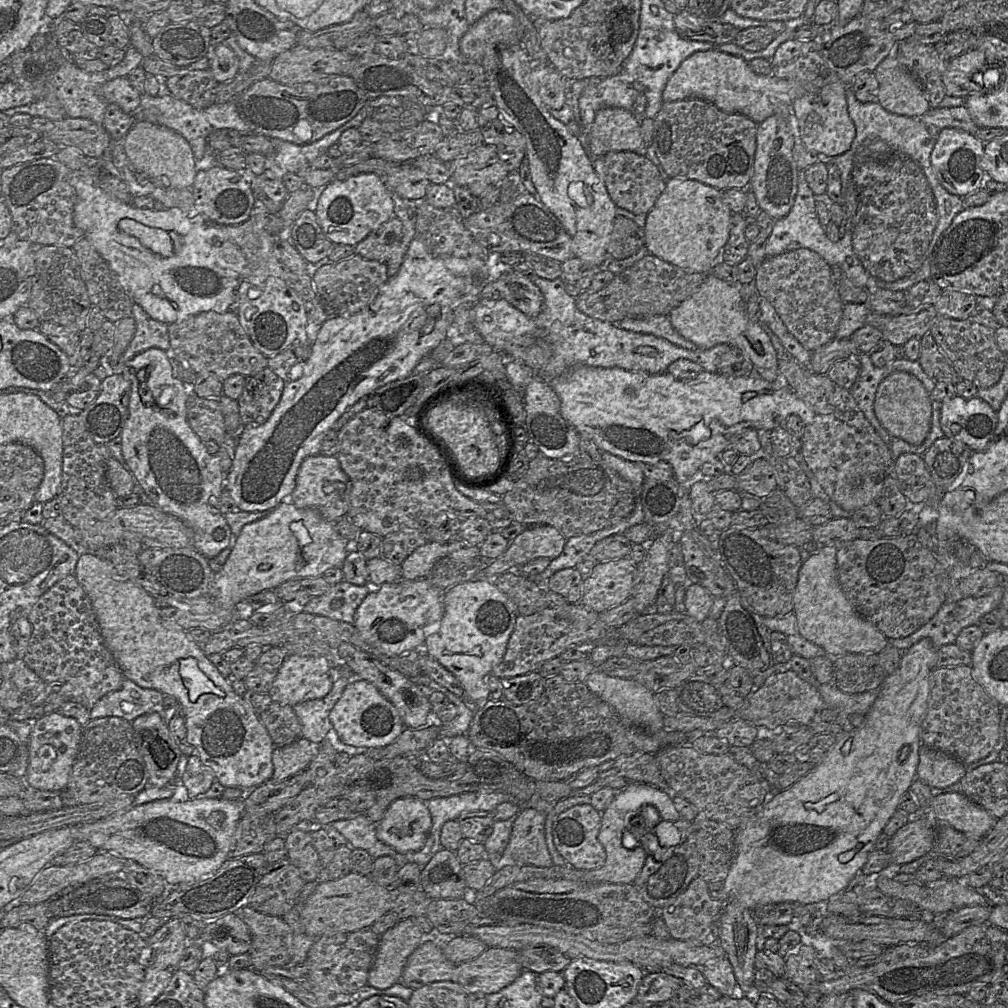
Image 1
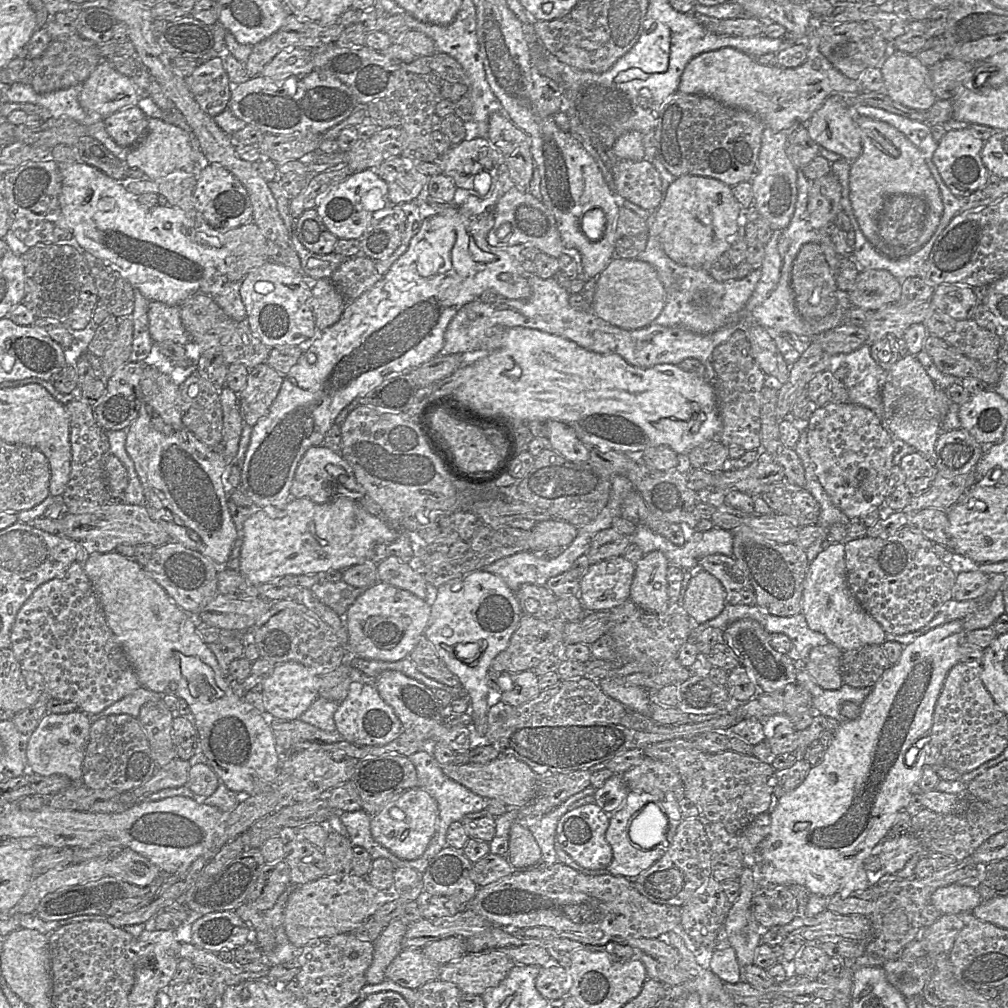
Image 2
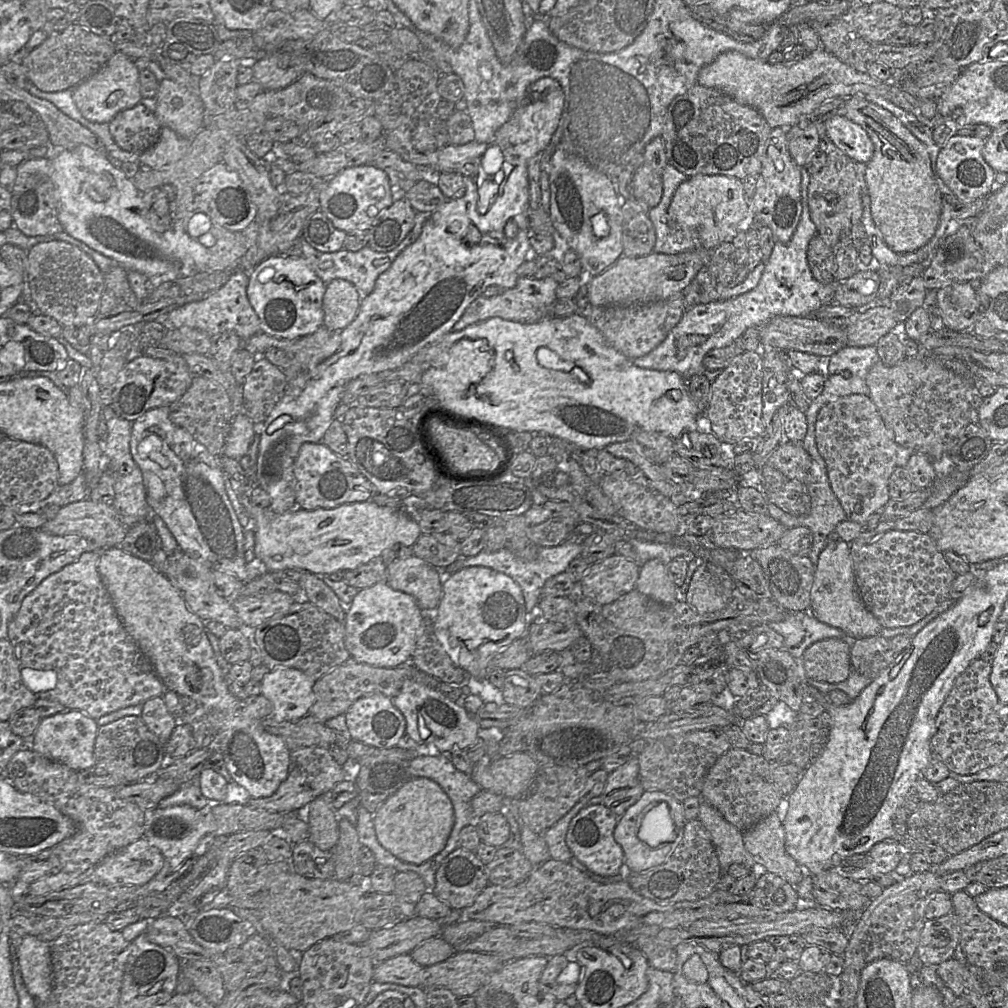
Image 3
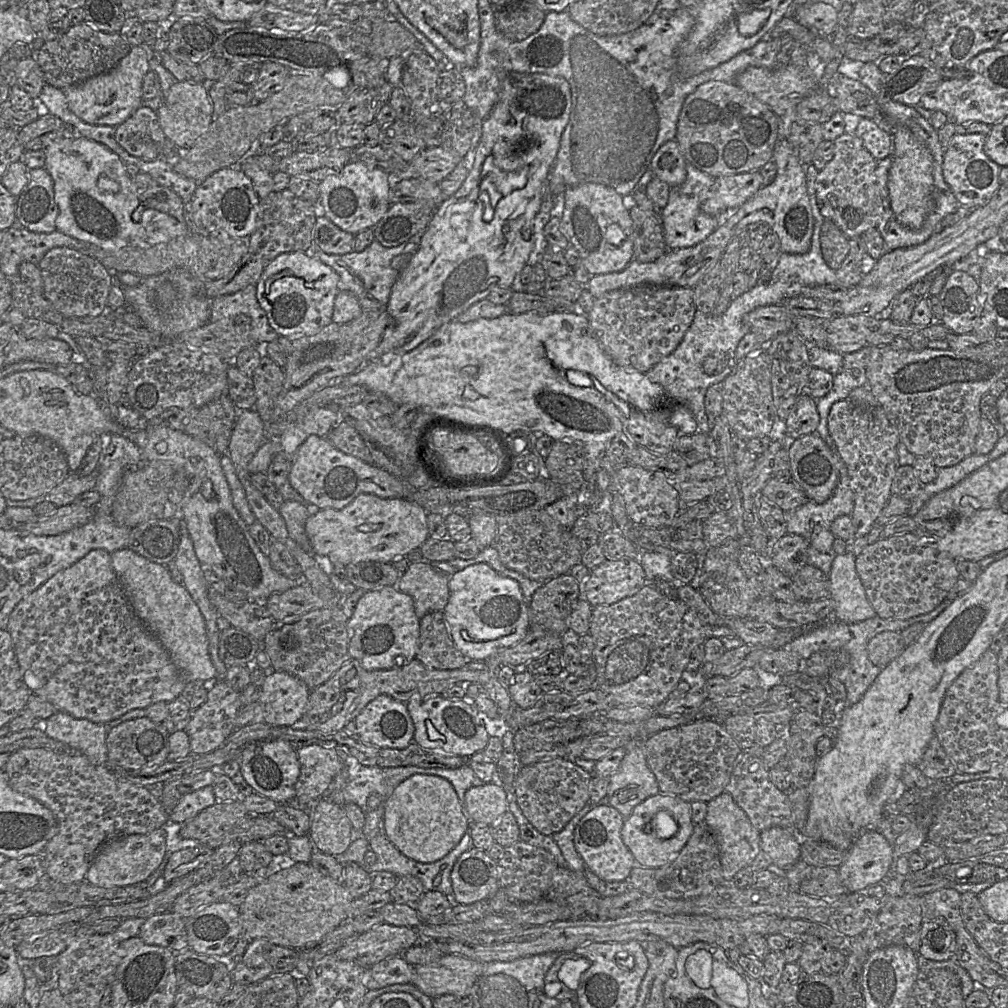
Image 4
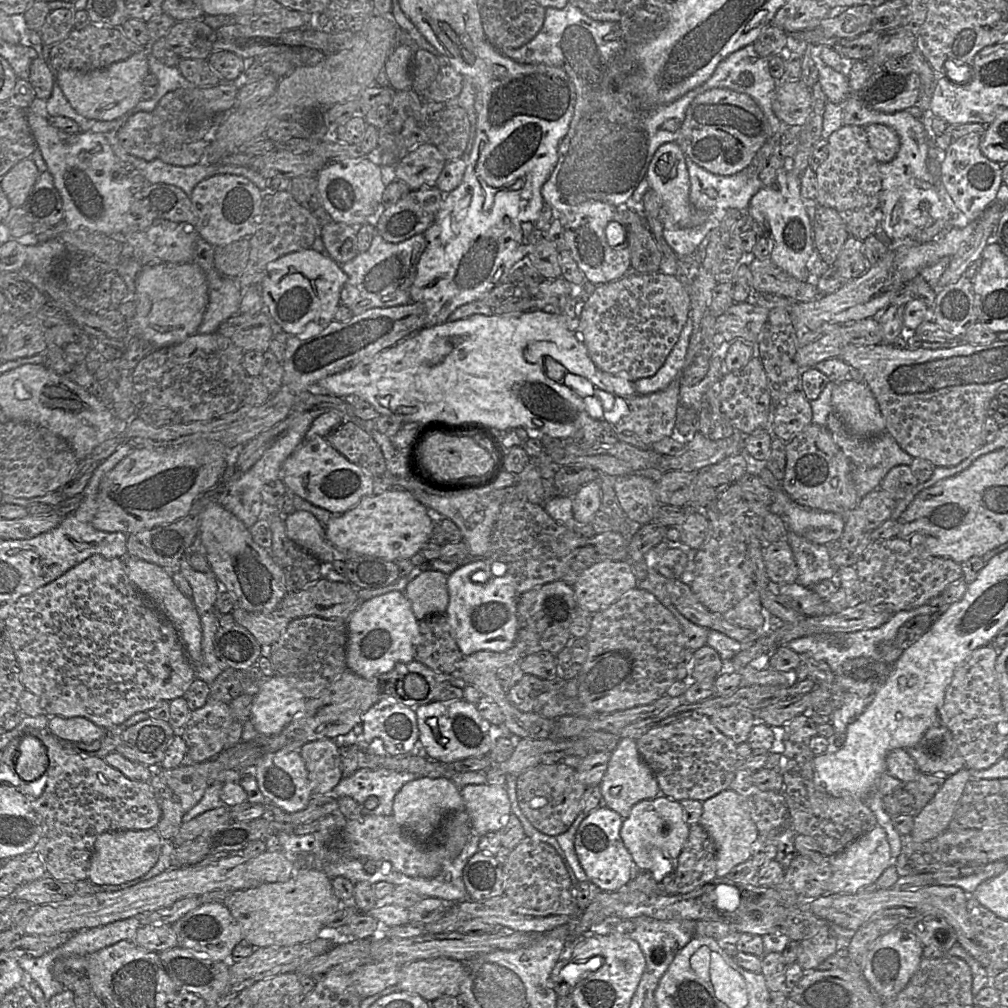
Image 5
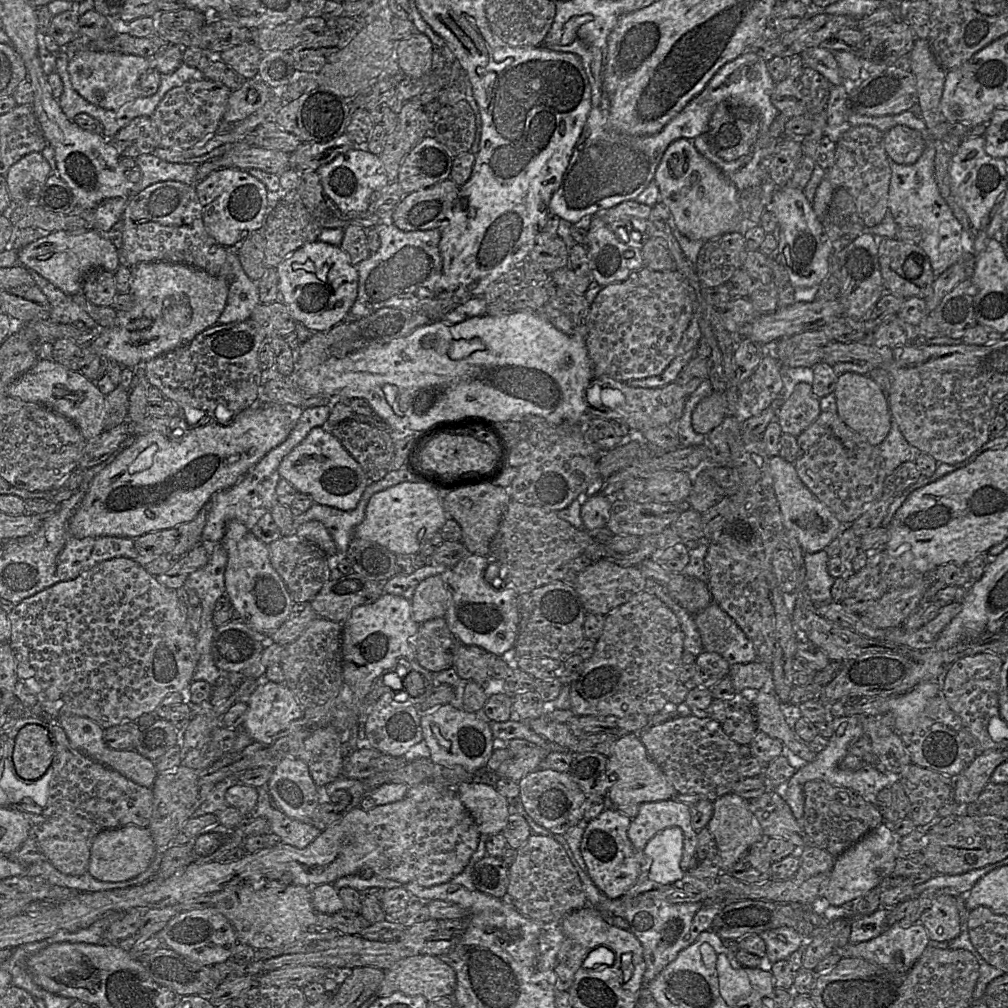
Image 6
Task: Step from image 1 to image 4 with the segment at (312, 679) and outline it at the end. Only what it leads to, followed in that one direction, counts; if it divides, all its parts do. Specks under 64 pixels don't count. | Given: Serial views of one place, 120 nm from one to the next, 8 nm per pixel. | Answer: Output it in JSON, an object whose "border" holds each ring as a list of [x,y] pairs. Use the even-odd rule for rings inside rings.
{"border":[[[274,671],[265,676],[258,699],[263,707],[264,722],[273,727],[298,725],[306,710],[310,691],[304,681],[288,672]]]}

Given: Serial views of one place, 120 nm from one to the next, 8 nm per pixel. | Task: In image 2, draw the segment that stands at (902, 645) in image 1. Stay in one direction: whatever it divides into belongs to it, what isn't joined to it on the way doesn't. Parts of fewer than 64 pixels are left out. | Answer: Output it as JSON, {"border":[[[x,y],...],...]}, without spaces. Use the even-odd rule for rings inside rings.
{"border":[[[1001,589],[996,592],[989,603],[980,603],[976,600],[957,601],[952,598],[947,601],[935,617],[921,629],[902,635],[886,633],[886,640],[896,641],[903,646],[907,646],[931,629],[953,620],[960,620],[965,633],[968,633],[975,629],[992,626],[995,620],[1003,613],[1005,613],[1005,606]]]}

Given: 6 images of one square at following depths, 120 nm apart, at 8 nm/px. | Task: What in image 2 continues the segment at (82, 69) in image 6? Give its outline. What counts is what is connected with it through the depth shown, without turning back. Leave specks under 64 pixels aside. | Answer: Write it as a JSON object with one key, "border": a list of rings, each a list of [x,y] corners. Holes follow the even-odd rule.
{"border":[[[102,60],[81,84],[79,102],[84,110],[105,118],[117,111],[138,106],[139,95],[131,78]]]}

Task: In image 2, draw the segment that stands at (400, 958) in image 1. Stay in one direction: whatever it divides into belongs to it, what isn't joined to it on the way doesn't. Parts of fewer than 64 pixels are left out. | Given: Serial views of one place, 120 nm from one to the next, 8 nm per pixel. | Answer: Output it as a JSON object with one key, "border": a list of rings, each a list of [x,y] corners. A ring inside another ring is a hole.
{"border":[[[401,918],[393,920],[385,926],[374,942],[374,955],[366,971],[366,983],[379,984],[386,979],[385,971],[387,967],[403,950],[402,939],[407,926],[408,924]]]}

